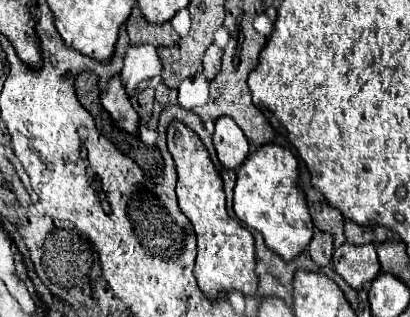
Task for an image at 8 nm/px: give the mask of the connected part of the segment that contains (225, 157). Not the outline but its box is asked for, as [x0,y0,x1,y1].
[214,118,250,168]

